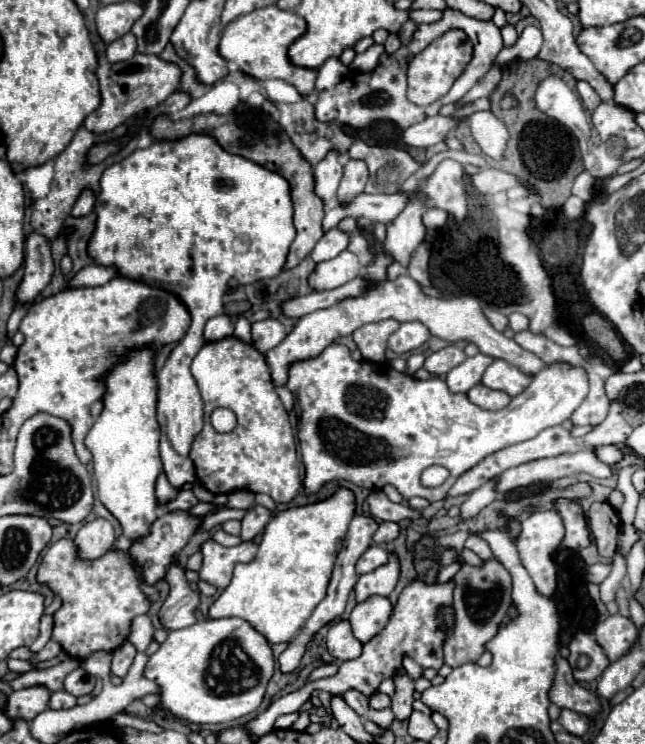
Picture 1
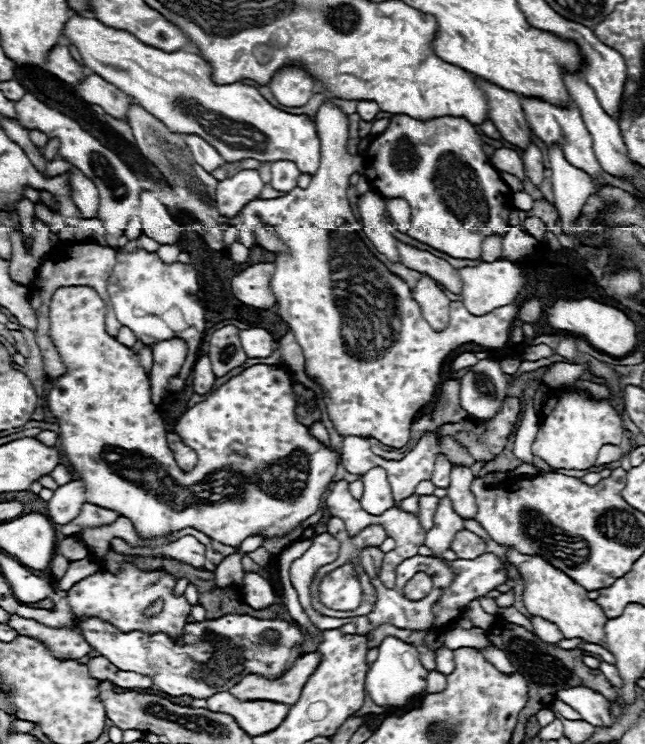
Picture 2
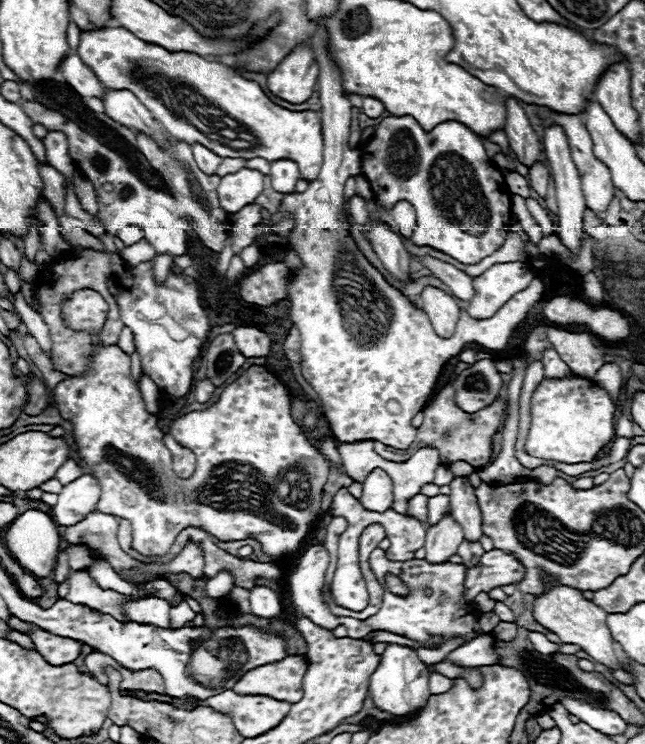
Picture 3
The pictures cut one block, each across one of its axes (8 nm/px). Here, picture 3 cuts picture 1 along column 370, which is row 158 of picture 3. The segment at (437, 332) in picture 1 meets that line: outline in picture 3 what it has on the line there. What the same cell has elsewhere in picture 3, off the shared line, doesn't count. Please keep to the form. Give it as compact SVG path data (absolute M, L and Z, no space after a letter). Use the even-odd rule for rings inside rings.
M124 28L82 30L76 54L84 60L84 64L88 64L88 68L92 68L92 72L96 72L96 78L106 88L130 90L176 140L184 140L188 144L204 144L222 158L266 158L270 162L288 158L298 164L300 176L310 182L320 172L324 142L318 112L290 112L276 106L256 82L242 78L226 64L206 60L192 52L168 52L162 46L136 38Z

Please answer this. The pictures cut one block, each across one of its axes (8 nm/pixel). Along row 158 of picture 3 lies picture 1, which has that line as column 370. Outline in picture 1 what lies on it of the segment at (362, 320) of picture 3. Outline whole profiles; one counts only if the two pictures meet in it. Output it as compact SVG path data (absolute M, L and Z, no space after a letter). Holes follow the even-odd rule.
M382 320L382 322L374 322L374 324L364 324L360 326L352 338L358 346L358 350L362 352L364 360L370 362L384 362L386 356L386 340L388 336L400 326L398 320Z

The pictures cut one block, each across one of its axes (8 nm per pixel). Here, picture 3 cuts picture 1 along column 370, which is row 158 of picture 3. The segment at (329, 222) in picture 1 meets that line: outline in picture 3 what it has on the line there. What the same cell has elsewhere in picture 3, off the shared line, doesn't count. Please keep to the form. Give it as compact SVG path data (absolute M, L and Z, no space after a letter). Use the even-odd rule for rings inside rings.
M192 144L190 148L192 148L192 154L194 154L194 160L196 160L198 168L208 176L214 174L218 164L222 162L222 158L218 154L214 154L212 150L208 150L206 146L202 146L202 144Z

